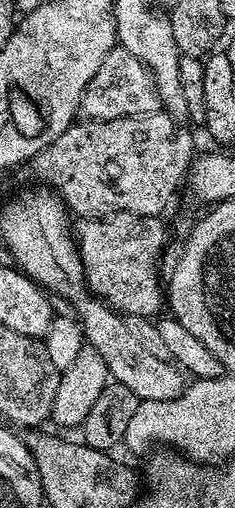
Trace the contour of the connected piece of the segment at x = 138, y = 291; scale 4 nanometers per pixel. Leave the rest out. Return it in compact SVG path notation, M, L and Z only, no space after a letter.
M124 211L103 219L81 219L79 225L76 224L77 251L81 255L88 290L122 316L157 317L166 306L161 257L165 254L167 240L161 221L155 215Z

